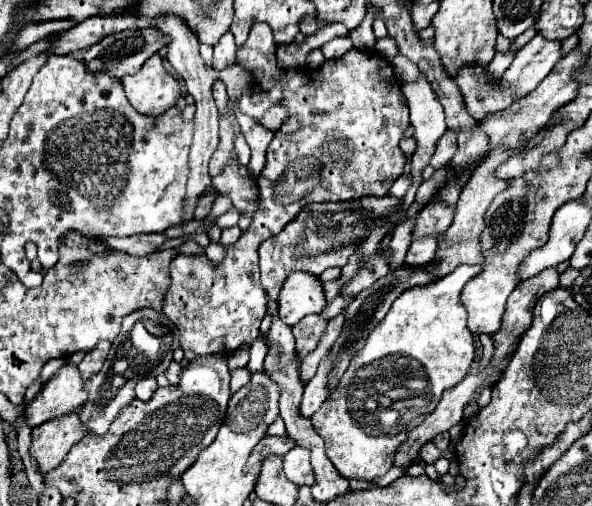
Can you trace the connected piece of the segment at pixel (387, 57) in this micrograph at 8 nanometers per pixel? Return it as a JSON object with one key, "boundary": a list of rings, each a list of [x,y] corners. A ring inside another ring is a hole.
{"boundary":[[[384,37],[384,39],[380,39],[380,41],[376,43],[374,51],[376,51],[384,61],[392,61],[392,59],[396,57],[396,53],[398,53],[398,47],[396,47],[396,41],[394,41],[394,39]]]}

